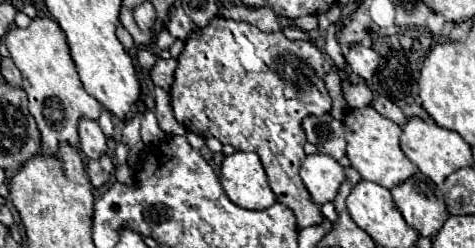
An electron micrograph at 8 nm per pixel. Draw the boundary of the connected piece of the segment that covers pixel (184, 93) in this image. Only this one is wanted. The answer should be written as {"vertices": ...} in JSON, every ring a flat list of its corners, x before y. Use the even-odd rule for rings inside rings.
{"vertices":[[217,16,185,40,169,90,173,114,189,132,203,138,215,136,221,144,231,144,235,150,259,154,277,202,293,210,299,230,325,220,299,176,299,166,305,158,303,144,307,142,301,120,331,110,331,98,323,84,323,76,329,70,329,62,311,42,287,40,281,30,267,34,253,24],[287,48,295,48,293,56,289,56],[289,60,301,60,301,80,309,80,309,86,305,82,305,88,298,89,295,80,283,80,283,74,291,78,285,68]]}

